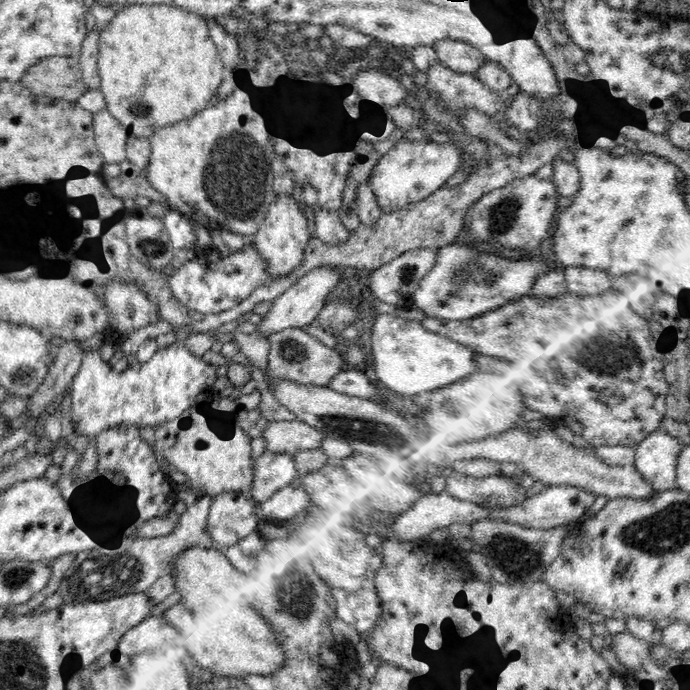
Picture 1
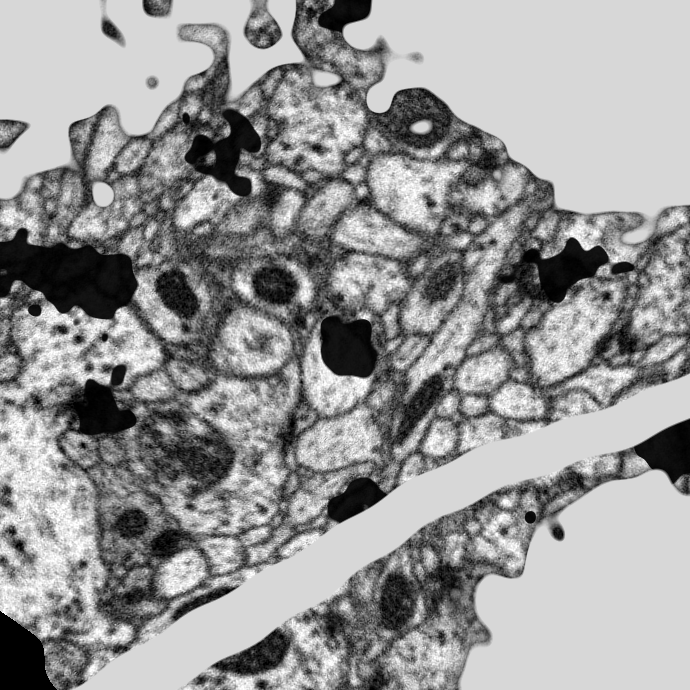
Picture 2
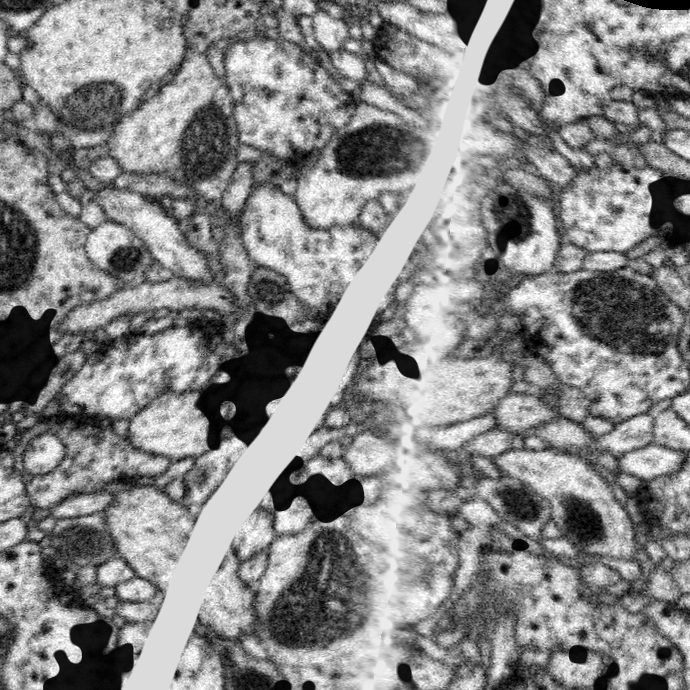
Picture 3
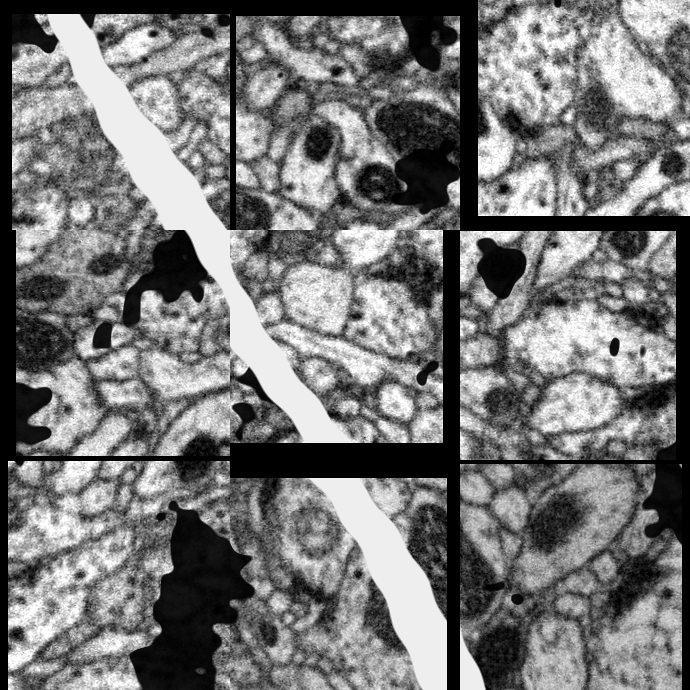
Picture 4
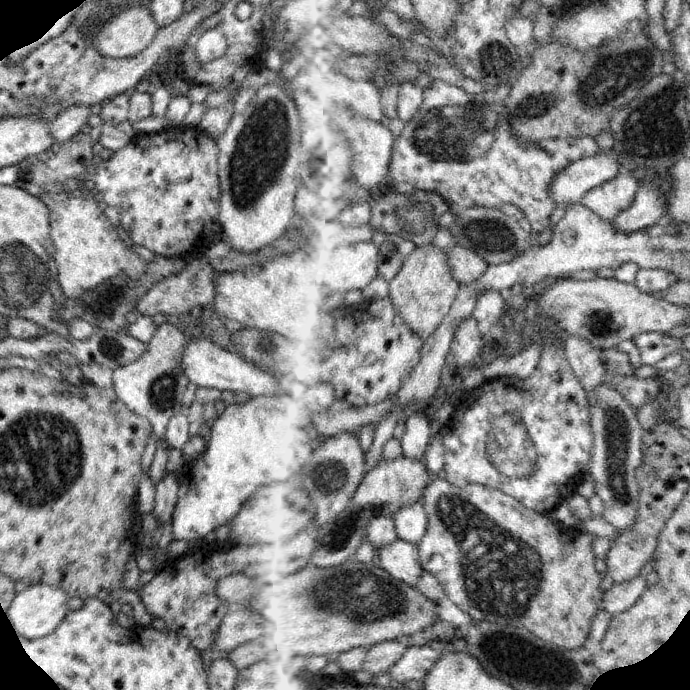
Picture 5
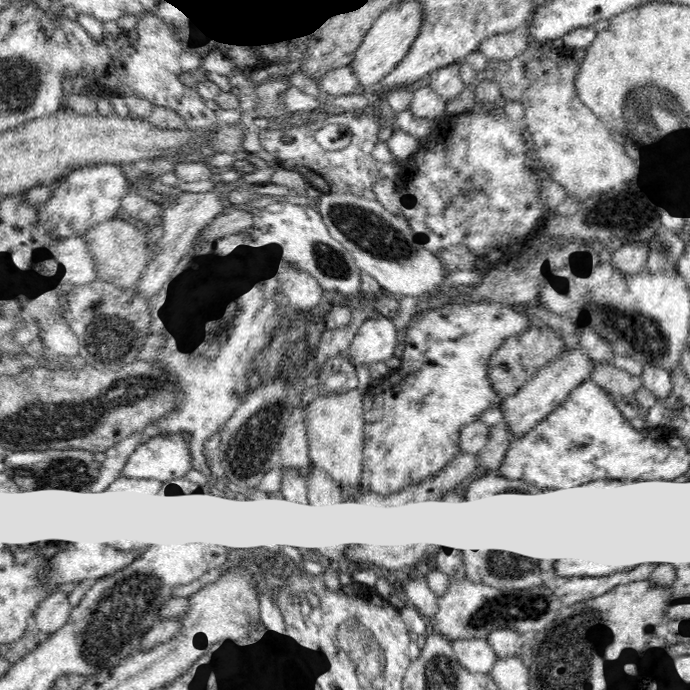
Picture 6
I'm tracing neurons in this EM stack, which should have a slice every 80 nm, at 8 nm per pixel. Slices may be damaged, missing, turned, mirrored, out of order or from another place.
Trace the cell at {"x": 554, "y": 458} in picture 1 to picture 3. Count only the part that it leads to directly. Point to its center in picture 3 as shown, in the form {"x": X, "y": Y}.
{"x": 518, "y": 411}

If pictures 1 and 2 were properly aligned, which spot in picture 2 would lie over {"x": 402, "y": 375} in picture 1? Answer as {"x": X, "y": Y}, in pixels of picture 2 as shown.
{"x": 359, "y": 385}

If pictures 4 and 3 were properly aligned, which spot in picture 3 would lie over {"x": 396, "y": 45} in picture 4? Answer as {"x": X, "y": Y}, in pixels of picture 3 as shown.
{"x": 411, "y": 71}

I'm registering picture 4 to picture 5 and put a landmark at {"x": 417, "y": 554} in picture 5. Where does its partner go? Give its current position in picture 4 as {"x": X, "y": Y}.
{"x": 496, "y": 520}

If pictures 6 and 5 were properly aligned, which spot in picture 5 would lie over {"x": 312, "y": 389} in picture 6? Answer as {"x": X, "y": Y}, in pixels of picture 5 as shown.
{"x": 416, "y": 247}

